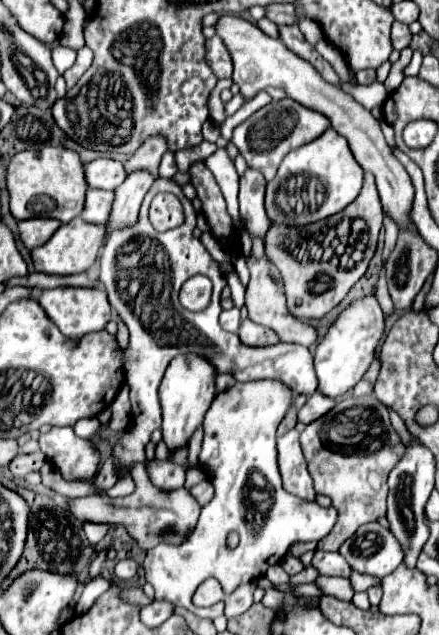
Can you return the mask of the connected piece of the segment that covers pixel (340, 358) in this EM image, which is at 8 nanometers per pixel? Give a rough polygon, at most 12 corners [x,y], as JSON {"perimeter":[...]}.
{"perimeter":[[375,294],[345,308],[315,348],[329,398],[365,376],[385,314]]}

